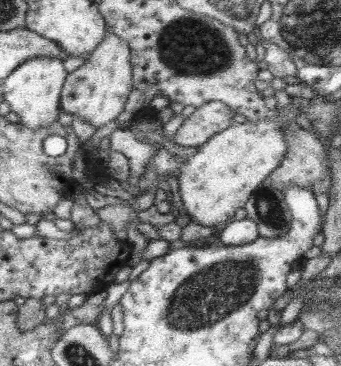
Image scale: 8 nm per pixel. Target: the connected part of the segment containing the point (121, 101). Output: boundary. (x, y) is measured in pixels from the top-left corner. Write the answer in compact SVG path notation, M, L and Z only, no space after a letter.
M105 35L104 39L90 52L83 66L69 73L61 91L61 107L72 119L82 119L96 130L114 121L124 111L126 100L133 90L132 63L128 43L118 35Z

